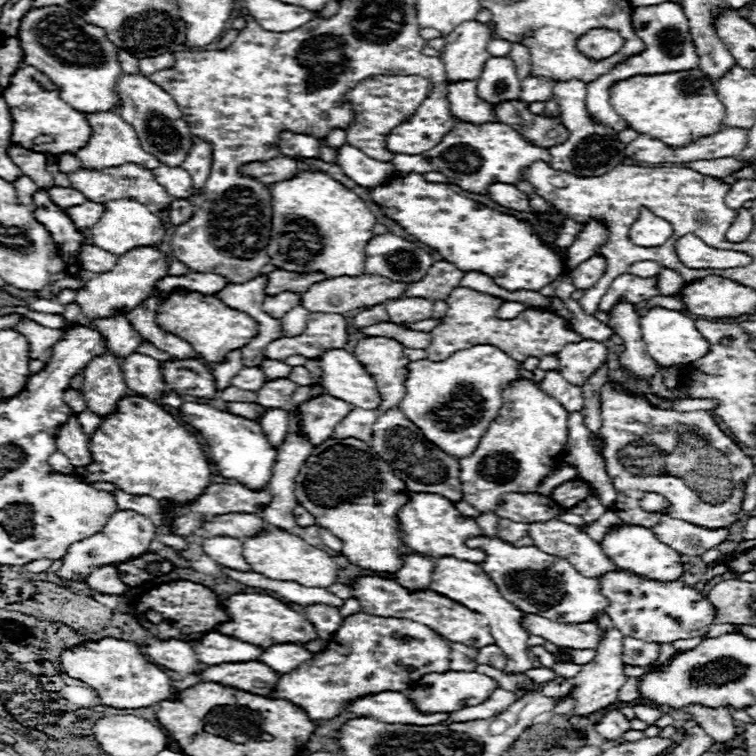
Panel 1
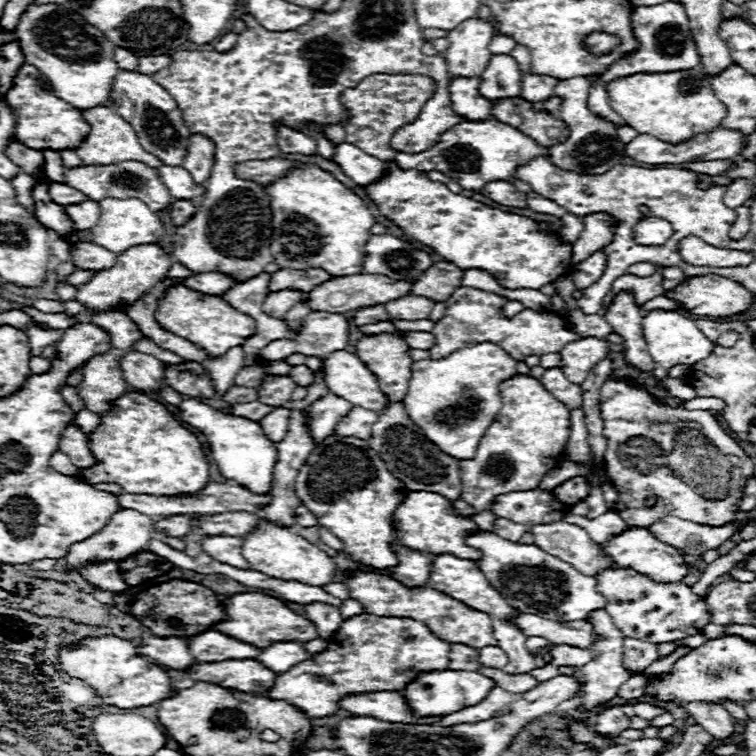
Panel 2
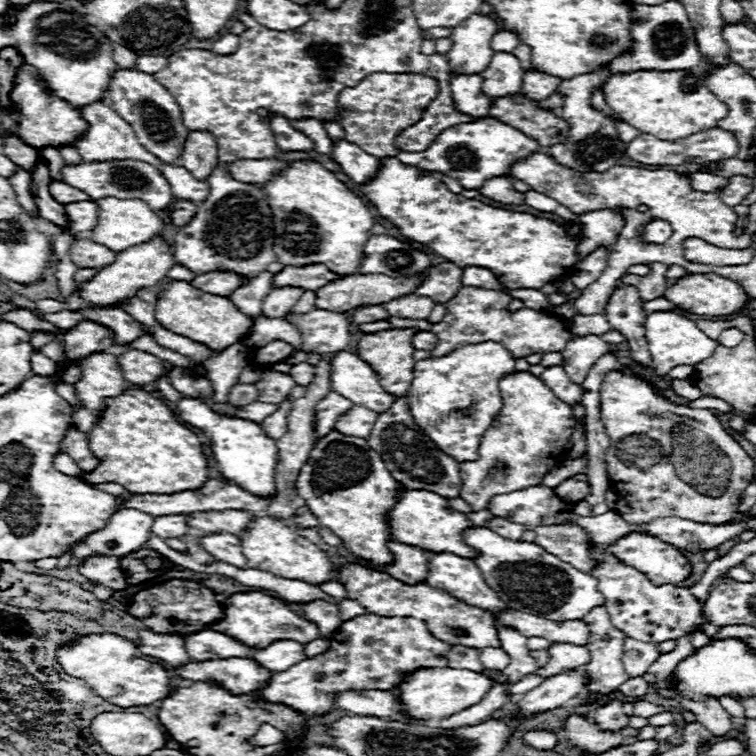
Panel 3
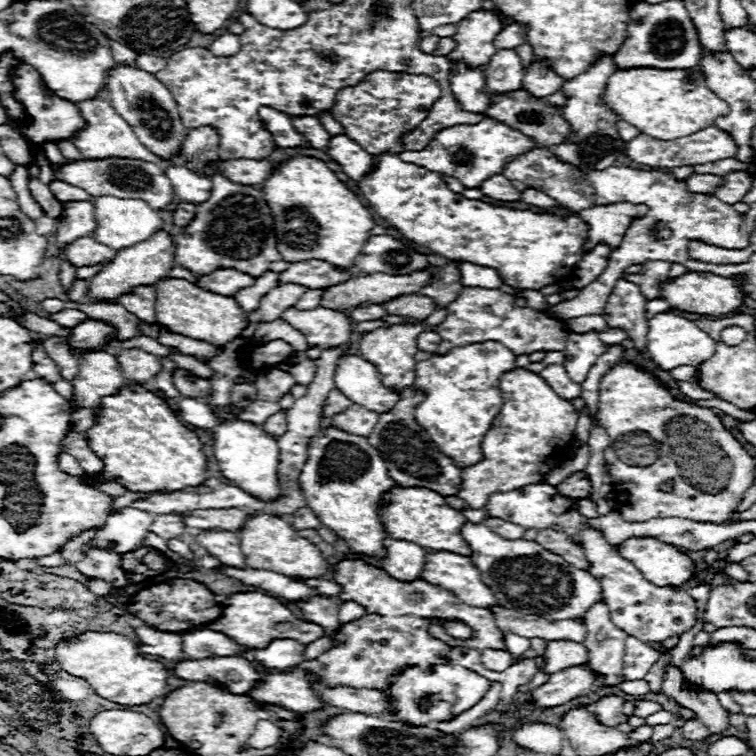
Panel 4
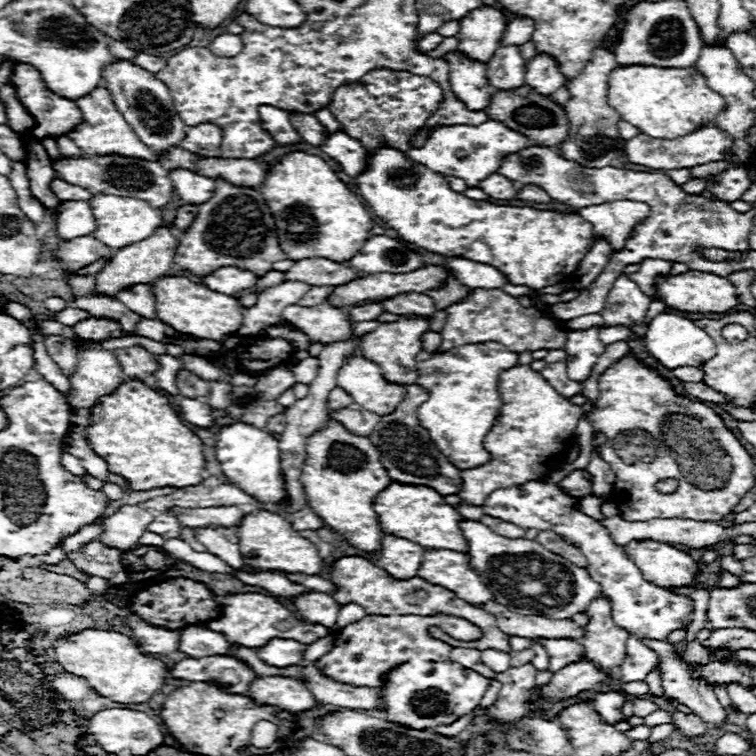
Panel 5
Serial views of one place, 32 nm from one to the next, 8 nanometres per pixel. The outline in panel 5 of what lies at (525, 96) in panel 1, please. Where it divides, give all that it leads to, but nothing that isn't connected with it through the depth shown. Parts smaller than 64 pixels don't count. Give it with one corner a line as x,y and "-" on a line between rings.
536,54
526,64
524,84
530,84
530,88
534,88
536,92
554,94
566,82
568,82
568,78
558,70
558,62
550,54

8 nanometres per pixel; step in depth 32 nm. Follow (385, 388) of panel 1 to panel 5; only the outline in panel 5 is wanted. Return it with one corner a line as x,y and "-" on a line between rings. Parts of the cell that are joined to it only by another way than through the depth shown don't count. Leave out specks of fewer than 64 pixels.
398,316
396,322
382,322
376,330
368,332
360,350
364,358
378,362
382,372
386,372
386,380
394,380
398,384
412,384
418,378
416,354
422,350
422,334
430,330
430,316

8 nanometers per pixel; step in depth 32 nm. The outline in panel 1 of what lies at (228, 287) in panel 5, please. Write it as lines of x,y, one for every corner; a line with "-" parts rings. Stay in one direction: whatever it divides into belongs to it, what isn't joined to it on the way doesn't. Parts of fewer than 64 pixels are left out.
190,272
186,276
164,276
158,284
162,298
166,292
172,292
174,288
186,288
192,292
202,292
202,294
216,294
228,286
228,280
220,274
214,272

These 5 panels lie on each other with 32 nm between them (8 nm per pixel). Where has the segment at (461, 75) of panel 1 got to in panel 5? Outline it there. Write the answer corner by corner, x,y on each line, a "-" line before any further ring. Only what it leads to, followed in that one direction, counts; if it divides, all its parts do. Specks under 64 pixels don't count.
480,6
474,12
468,12
460,20
460,32
456,38
460,40
458,52
466,52
466,56
474,56
474,60
490,60
500,40
506,32
508,16
500,6

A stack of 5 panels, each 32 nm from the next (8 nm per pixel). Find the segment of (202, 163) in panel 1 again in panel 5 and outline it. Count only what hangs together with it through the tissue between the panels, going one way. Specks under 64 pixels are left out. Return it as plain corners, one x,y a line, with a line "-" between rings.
202,122
198,126
188,126
186,138
180,146
190,152
198,152
200,156
220,156
220,144
222,128
212,122

